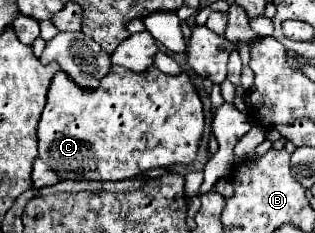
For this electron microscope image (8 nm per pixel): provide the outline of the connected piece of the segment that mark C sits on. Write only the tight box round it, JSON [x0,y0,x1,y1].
[37,67,203,181]

